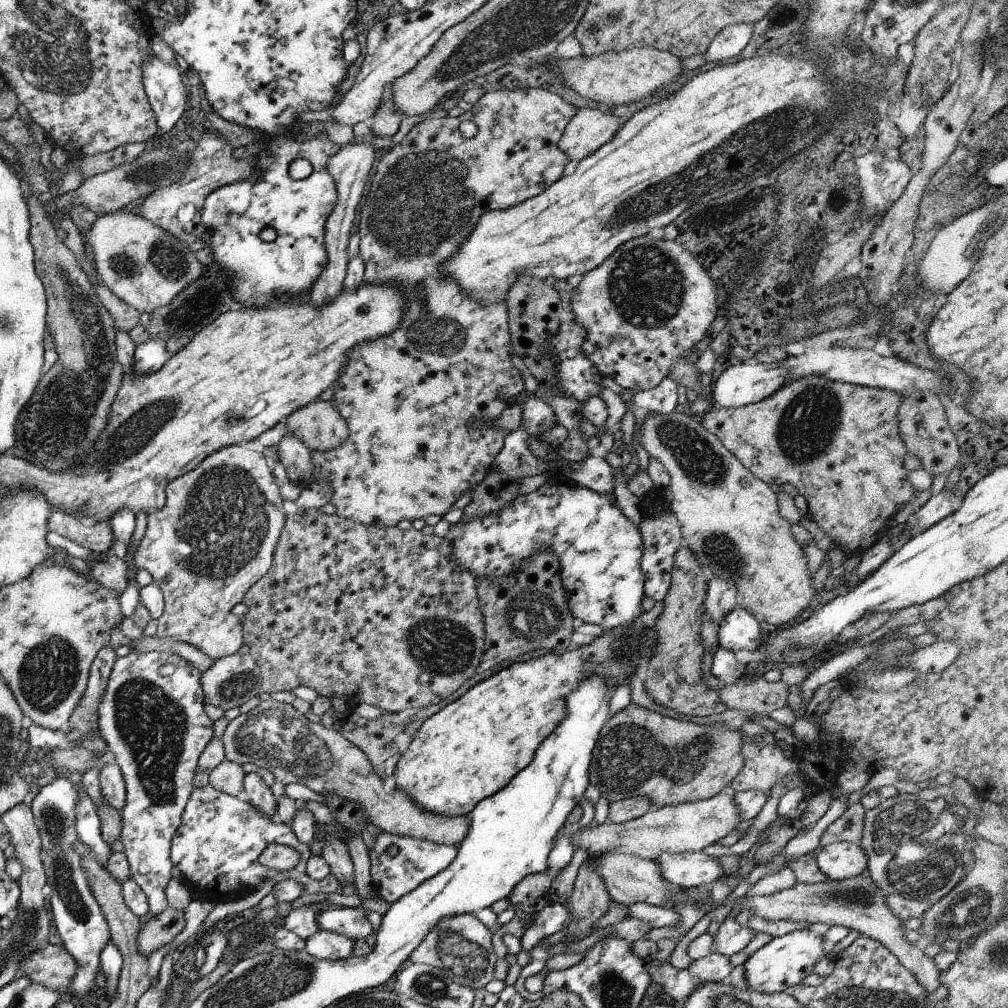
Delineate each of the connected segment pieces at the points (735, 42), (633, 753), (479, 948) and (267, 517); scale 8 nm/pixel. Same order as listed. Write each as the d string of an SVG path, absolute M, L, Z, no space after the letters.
M731 24L719 30L704 50L705 62L729 62L729 58L737 56L745 48L751 38L752 24Z
M629 706L609 717L599 730L587 770L588 786L597 787L609 803L645 796L651 808L713 798L741 770L741 744L737 728L699 725Z
M456 914L441 918L441 922L437 922L425 934L408 958L412 963L423 963L447 971L459 986L471 990L481 989L493 979L496 956L495 950L491 948L490 931L474 914Z
M245 443L226 446L212 452L193 468L193 470L178 476L175 480L171 480L171 482L165 486L164 494L165 500L163 508L157 510L157 512L148 513L146 515L146 526L143 538L141 538L139 546L135 548L135 553L133 554L134 566L137 569L143 568L149 572L152 578L152 584L155 584L155 586L159 588L162 595L164 607L157 619L155 635L159 638L171 637L175 641L192 645L213 661L221 657L235 654L242 645L242 621L240 617L231 613L231 608L241 602L249 586L255 584L257 580L269 570L272 554L275 550L275 543L279 538L285 520L286 503L283 502L279 496L279 486L275 484L275 479L271 474L271 464L267 462L267 459L262 453L249 450Z

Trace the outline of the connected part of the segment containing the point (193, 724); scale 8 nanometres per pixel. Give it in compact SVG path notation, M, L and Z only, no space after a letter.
M149 651L143 654L139 652L129 652L126 656L117 658L113 662L105 692L101 694L99 702L97 702L97 728L99 728L99 735L105 741L106 750L108 751L111 761L115 762L120 768L124 786L125 786L125 804L120 810L121 828L119 833L119 840L123 844L123 852L128 862L130 877L141 887L145 898L147 898L149 915L155 916L161 910L167 908L167 901L164 895L165 887L172 876L172 864L169 858L170 855L170 840L180 824L180 816L184 809L185 803L193 789L193 778L195 776L195 768L197 768L197 760L202 753L203 748L207 746L210 738L213 738L212 721L207 718L207 714L203 711L203 693L201 686L199 686L200 672L185 660L178 657L176 654L170 655L159 651Z

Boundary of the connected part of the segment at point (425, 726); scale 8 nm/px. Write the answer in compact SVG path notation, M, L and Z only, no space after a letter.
M639 620L630 623L629 625L617 626L615 628L603 629L603 632L599 636L595 636L588 644L580 645L577 649L566 650L562 654L554 654L552 651L549 654L532 658L524 662L513 662L506 668L501 669L487 679L477 682L474 686L469 688L462 696L447 704L444 708L441 708L437 713L429 716L423 721L419 730L412 736L411 742L403 752L399 753L399 759L395 764L395 770L393 770L393 778L395 778L395 786L397 790L401 790L403 794L407 794L421 810L429 812L429 814L443 814L443 816L465 816L470 810L473 810L473 806L480 800L483 800L486 796L491 796L498 790L501 790L508 782L519 772L522 768L525 768L529 762L531 762L533 753L536 748L557 728L557 724L565 718L565 696L587 676L587 674L601 674L605 680L607 680L607 688L609 693L612 693L617 686L621 686L622 682L629 680L629 676L633 672L637 672L641 667L640 662L649 662L653 654L653 648L655 648L656 638L652 634L652 631L647 628Z

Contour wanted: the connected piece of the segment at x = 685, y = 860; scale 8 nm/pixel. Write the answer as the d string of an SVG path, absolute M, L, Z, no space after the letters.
M702 851L673 855L661 852L657 858L653 858L653 862L659 868L659 876L676 887L688 888L699 884L710 886L724 876L721 864Z

